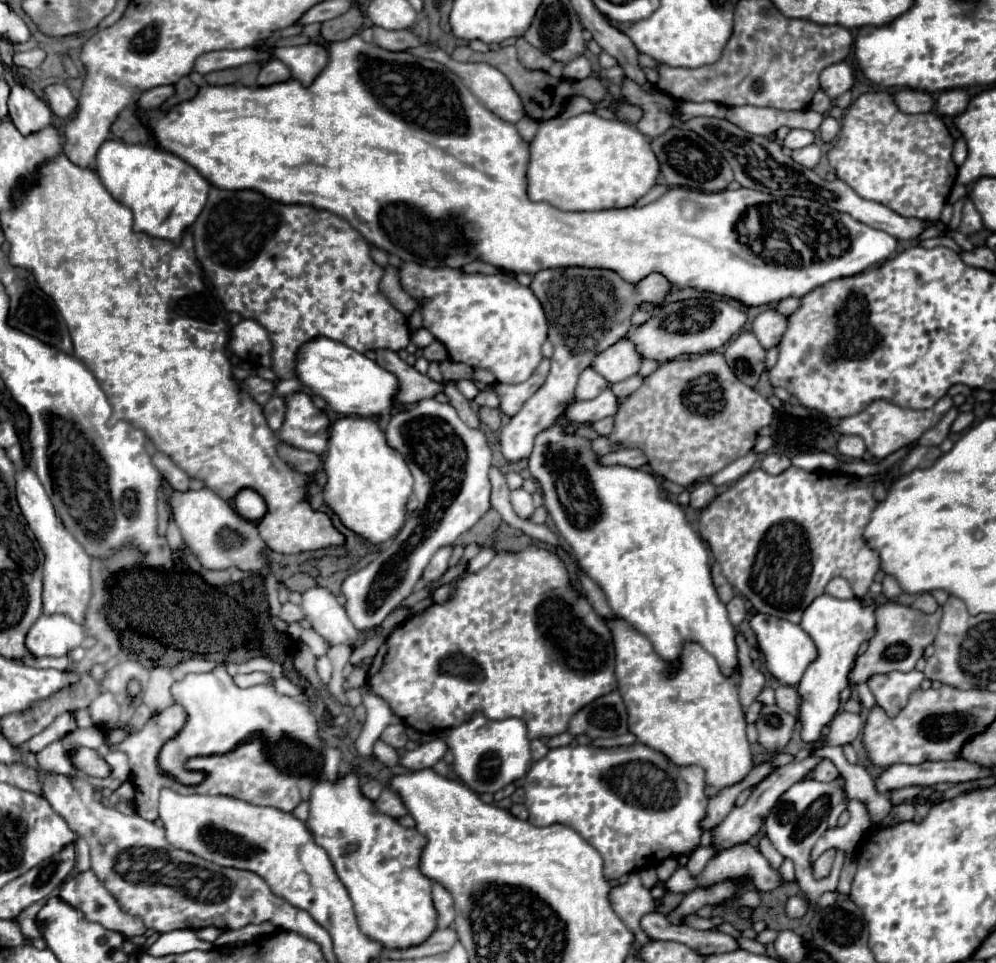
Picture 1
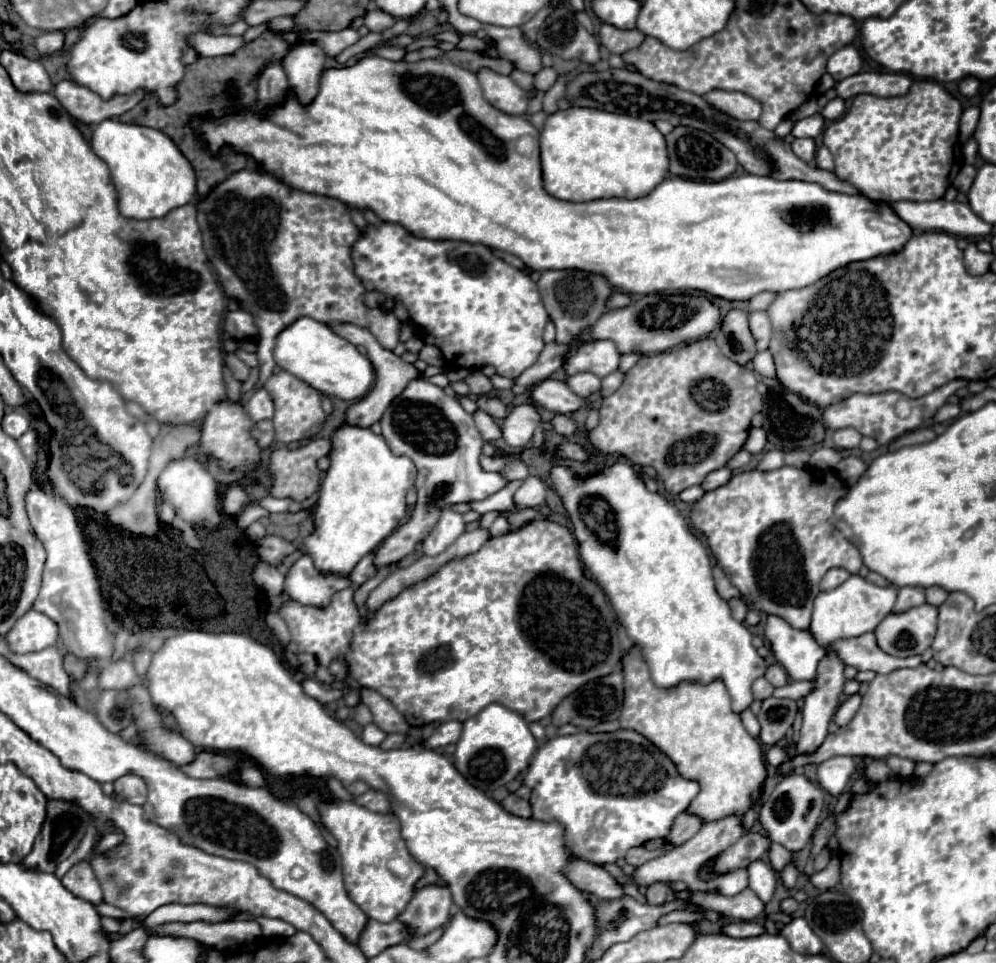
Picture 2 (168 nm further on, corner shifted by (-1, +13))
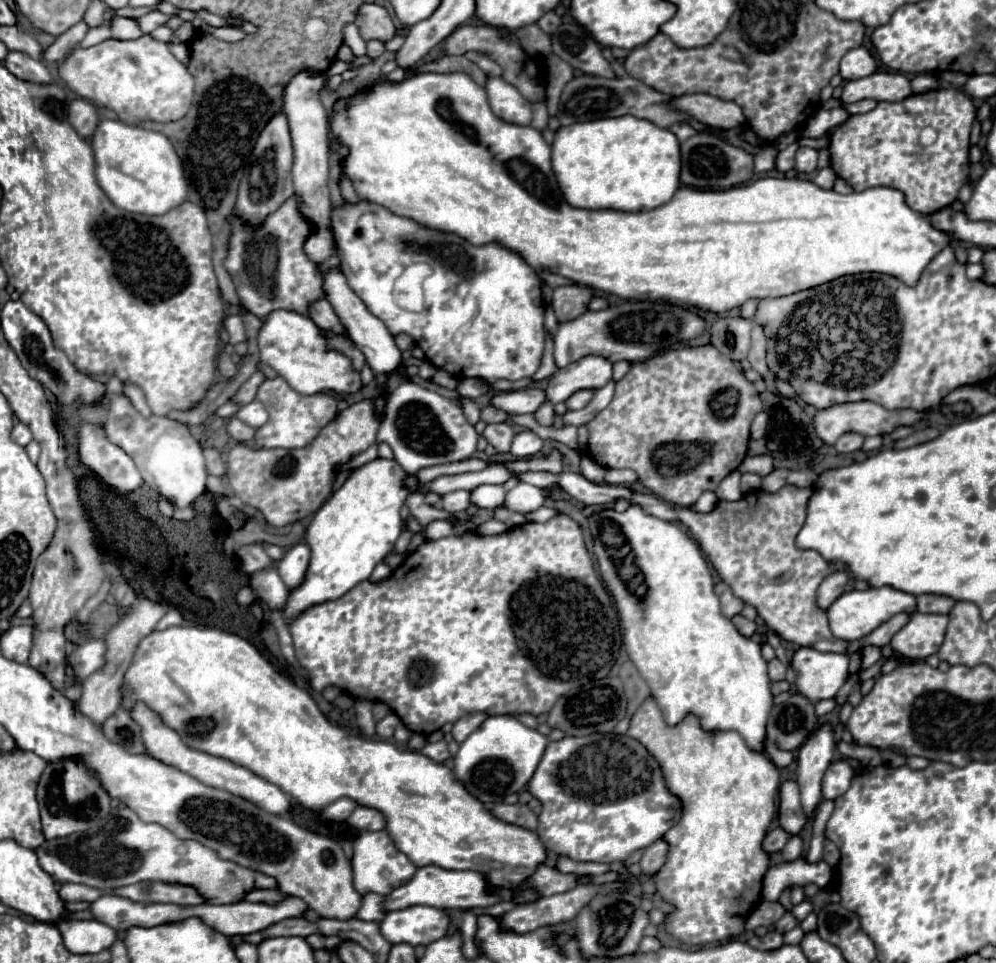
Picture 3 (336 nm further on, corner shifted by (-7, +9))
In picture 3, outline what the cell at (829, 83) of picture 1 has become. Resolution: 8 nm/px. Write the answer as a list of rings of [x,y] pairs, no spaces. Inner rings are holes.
[[[859,46],[859,48],[853,48],[849,50],[843,58],[841,58],[841,78],[843,80],[859,80],[859,78],[865,78],[869,74],[873,74],[877,70],[877,64],[875,64],[875,58],[869,54],[867,48]]]

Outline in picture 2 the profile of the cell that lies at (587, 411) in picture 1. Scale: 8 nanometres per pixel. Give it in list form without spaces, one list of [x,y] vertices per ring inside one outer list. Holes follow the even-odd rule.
[[[547,378],[539,386],[531,388],[531,402],[557,414],[569,414],[583,404],[583,398],[573,394],[565,382]]]

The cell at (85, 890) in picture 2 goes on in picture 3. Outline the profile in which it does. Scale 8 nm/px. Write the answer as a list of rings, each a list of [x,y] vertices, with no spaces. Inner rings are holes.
[[[73,882],[63,884],[59,894],[67,902],[95,902],[97,898],[103,896],[103,892],[99,888],[85,886],[85,884],[73,884]]]

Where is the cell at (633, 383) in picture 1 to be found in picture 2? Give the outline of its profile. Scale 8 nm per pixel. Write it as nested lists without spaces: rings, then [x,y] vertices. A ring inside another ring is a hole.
[[[615,370],[615,372],[611,372],[609,376],[605,376],[601,382],[603,382],[603,386],[601,386],[601,396],[605,398],[605,396],[613,394],[613,392],[621,386],[621,382],[623,382],[623,374],[621,374],[619,370]]]

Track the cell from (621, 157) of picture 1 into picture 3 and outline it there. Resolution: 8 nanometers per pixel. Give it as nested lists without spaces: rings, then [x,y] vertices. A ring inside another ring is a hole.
[[[599,118],[591,122],[577,122],[573,126],[561,126],[555,132],[555,140],[551,146],[553,172],[557,184],[563,192],[563,198],[575,208],[611,208],[611,210],[653,210],[653,206],[663,206],[681,186],[681,156],[679,156],[679,140],[667,128],[659,128],[657,124],[643,118]]]

